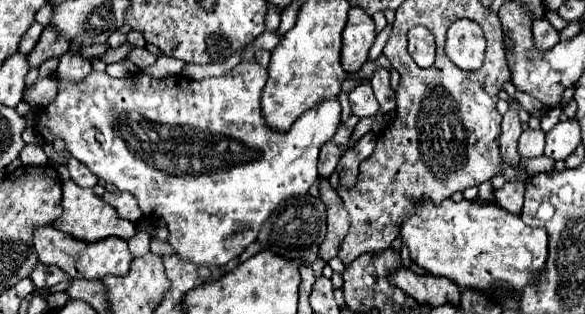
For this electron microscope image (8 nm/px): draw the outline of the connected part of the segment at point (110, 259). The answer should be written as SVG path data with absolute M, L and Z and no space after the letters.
M39 225L33 233L39 261L45 265L57 265L67 271L73 279L103 279L105 275L127 275L129 271L129 247L121 237L107 237L99 243L67 241L67 235L51 225Z

